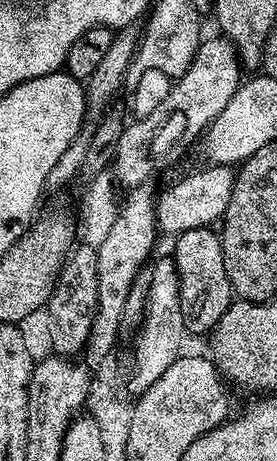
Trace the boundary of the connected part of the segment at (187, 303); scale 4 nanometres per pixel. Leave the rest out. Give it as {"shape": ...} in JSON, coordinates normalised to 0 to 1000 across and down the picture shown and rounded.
{"shape":[[[762,492],[686,497],[639,510],[628,525],[635,531],[614,547],[614,562],[635,570],[643,586],[664,716],[668,722],[693,727],[697,720],[733,731],[762,722],[845,649],[830,603],[816,603],[816,560],[801,560],[794,508]]]}

